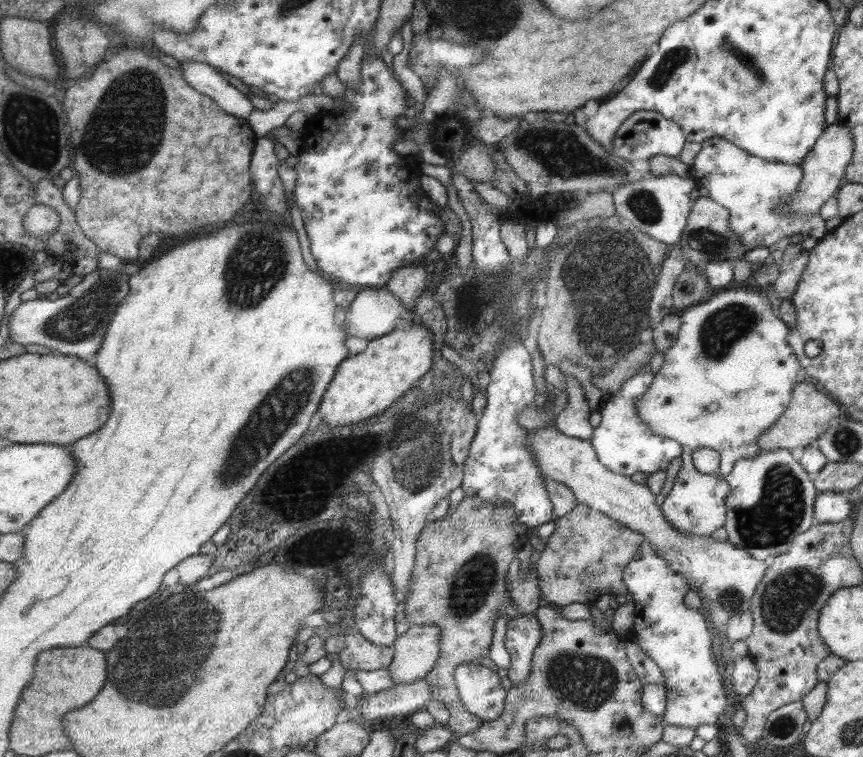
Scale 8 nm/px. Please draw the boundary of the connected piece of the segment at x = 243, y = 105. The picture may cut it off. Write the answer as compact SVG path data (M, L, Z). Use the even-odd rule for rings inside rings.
M181 62L179 65L185 82L195 92L214 100L229 116L246 119L253 112L249 99L211 66L203 62Z

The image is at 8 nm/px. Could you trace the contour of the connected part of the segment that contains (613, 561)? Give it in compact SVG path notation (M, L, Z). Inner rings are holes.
M581 502L575 504L565 516L552 518L553 534L547 538L544 548L536 561L535 570L542 604L559 608L571 603L593 604L602 594L627 594L626 583L622 580L623 570L632 561L633 554L643 542L643 535L632 531L620 522L615 521L602 511L593 510Z

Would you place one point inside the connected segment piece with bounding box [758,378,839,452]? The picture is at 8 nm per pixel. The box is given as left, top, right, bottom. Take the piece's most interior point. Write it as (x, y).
(807, 416)

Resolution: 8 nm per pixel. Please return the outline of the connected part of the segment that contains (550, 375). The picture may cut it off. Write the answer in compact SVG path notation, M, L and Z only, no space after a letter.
M552 364L544 369L544 378L552 390L558 388L567 393L566 406L554 420L557 431L567 437L590 441L593 428L588 418L592 404L585 399L584 391L578 381L571 375L562 373Z

